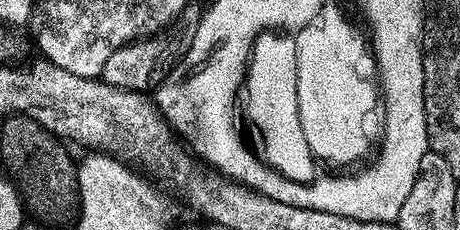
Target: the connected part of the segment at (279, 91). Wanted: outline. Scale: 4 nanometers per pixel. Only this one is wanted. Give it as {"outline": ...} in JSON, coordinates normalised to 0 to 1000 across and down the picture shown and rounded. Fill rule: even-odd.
{"outline":[[[570,135],[550,183],[528,374],[520,409],[520,465],[528,517],[559,583],[554,657],[578,730],[611,761],[613,783],[637,800],[674,800],[693,748],[691,696],[680,687],[676,630],[650,543],[650,422],[637,287],[637,191],[624,170],[602,170],[600,148]]]}

